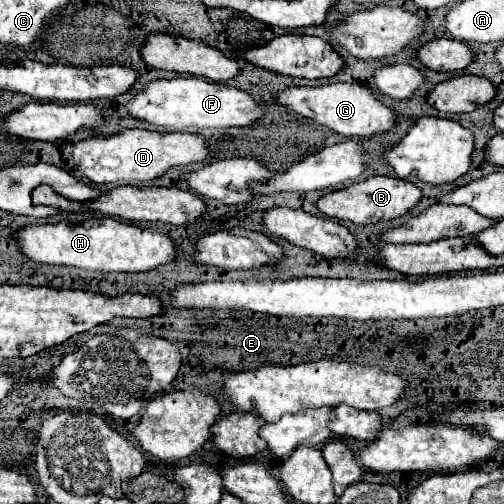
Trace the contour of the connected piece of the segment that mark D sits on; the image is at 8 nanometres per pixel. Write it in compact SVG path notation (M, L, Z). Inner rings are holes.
M126 129L114 135L96 135L74 143L72 159L76 169L96 185L128 185L150 181L166 173L168 167L186 167L194 161L210 161L212 151L204 139L192 133L158 133L146 129Z

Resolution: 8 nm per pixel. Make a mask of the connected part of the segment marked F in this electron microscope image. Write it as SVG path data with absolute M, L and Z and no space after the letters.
M198 77L154 79L146 85L146 89L138 91L132 97L128 111L136 119L144 119L148 123L174 131L190 131L192 127L194 131L206 127L246 127L262 117L260 107L252 101L248 93L232 85L214 83Z

